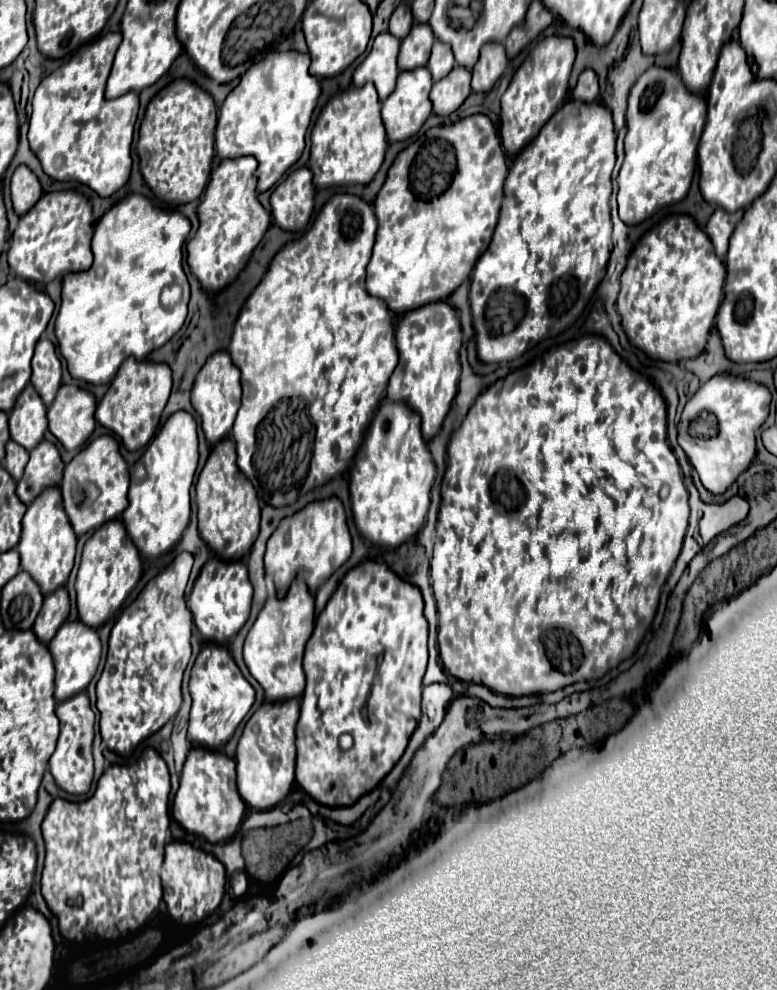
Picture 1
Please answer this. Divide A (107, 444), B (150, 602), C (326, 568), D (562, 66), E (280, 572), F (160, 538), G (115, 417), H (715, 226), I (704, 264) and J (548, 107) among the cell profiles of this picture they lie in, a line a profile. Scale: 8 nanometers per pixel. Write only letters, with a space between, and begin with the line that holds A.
A
B
C E
D J
F
G
H
I

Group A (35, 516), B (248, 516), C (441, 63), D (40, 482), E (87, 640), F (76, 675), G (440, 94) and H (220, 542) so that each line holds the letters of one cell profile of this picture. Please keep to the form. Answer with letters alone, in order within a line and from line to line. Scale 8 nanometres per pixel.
A
B H
C
D
E F
G

